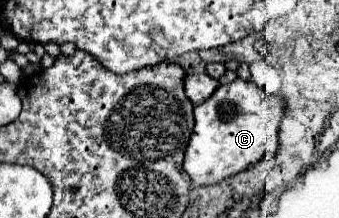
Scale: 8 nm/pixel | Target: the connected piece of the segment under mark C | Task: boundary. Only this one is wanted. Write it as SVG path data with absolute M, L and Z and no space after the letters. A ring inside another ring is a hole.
M241 78L221 86L209 100L195 106L195 128L185 150L183 170L191 176L193 186L219 184L251 166L255 166L265 156L275 154L277 150L277 128L283 118L283 100L281 96L271 96L265 90L257 88L253 82L243 82Z

